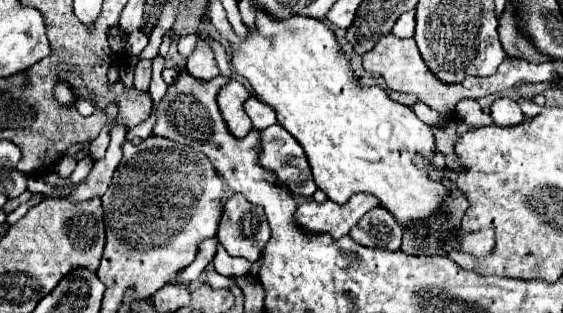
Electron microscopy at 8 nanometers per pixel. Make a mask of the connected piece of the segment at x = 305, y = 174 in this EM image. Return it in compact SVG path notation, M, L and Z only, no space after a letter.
M280 124L260 130L258 162L276 176L278 186L286 186L296 196L310 198L318 190L302 146Z

